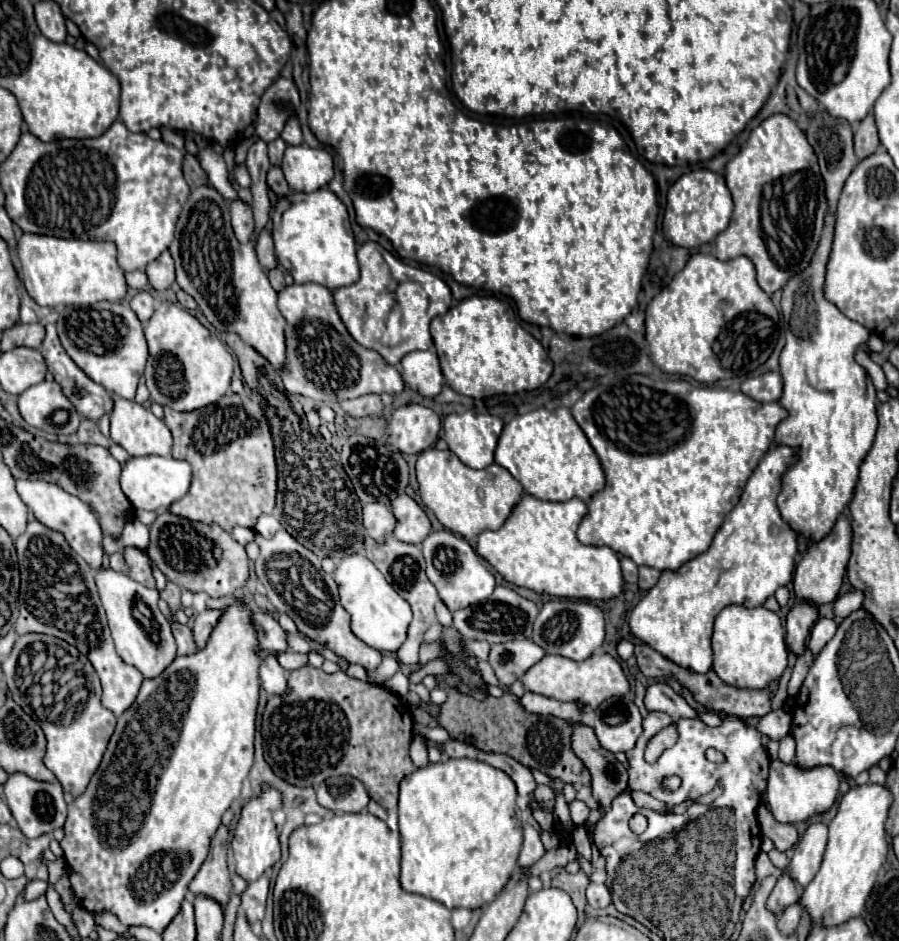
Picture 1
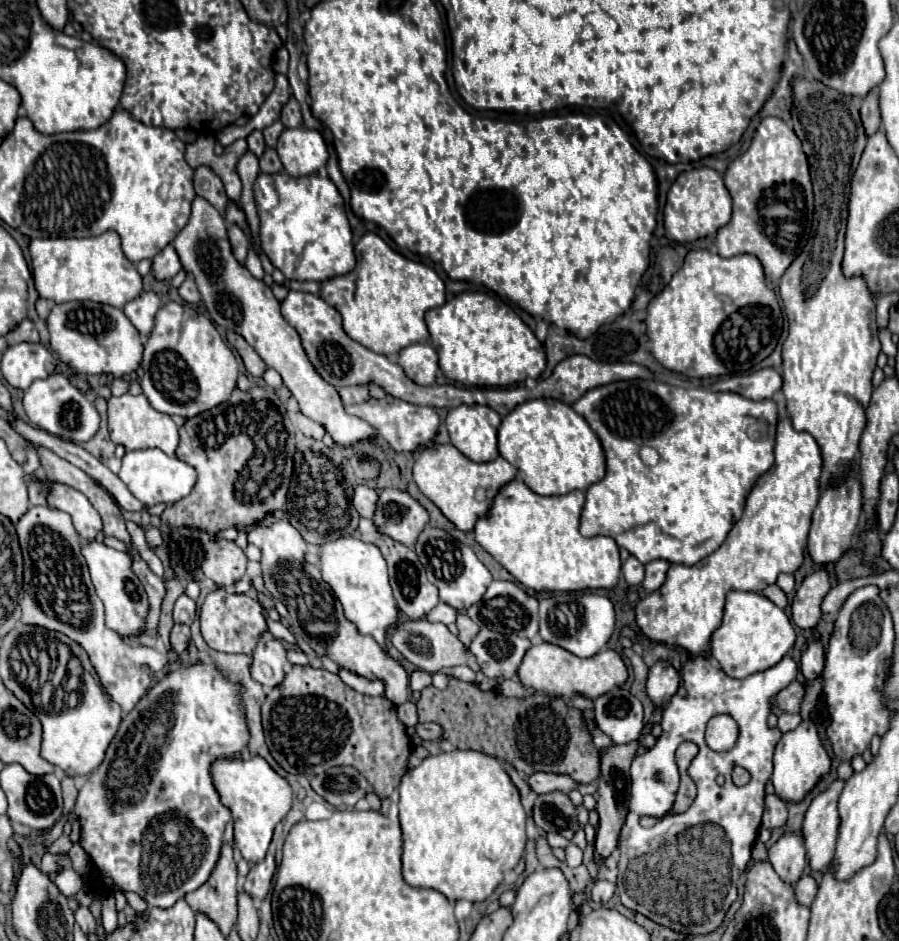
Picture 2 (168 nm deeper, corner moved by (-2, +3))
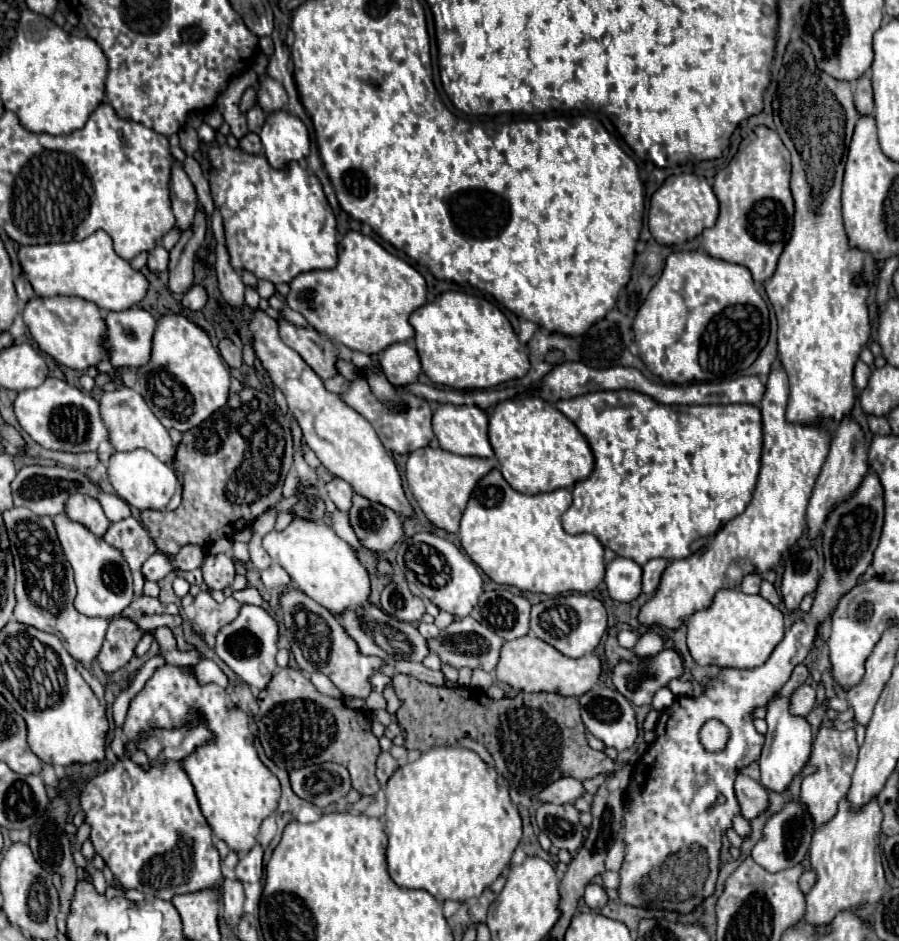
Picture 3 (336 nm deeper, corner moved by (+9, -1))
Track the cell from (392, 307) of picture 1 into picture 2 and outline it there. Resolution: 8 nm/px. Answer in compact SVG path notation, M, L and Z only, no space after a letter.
M364 234L356 246L356 266L350 274L334 276L320 282L320 298L334 306L342 316L344 332L376 354L392 356L402 348L428 342L424 312L444 304L446 292L440 276L420 264L394 252L378 234Z

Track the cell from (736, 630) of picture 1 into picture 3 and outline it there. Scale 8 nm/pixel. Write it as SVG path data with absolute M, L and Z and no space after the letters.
M719 590L713 598L713 604L709 610L697 612L691 618L687 618L687 646L693 656L693 660L699 666L719 666L719 668L739 668L739 670L751 670L767 662L775 646L783 640L783 614L779 608L769 604L759 594L749 596L741 590Z

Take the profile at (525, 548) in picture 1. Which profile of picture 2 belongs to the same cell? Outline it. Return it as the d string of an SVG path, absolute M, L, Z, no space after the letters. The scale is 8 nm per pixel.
M514 478L498 490L488 514L478 518L474 526L476 542L520 584L536 592L614 588L620 578L618 546L608 536L584 538L578 532L584 502L580 490L564 496L540 496Z

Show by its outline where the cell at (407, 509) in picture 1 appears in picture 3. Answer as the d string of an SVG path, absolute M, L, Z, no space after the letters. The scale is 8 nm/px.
M353 494L349 520L359 542L375 554L391 550L403 536L403 520L397 512L359 494Z

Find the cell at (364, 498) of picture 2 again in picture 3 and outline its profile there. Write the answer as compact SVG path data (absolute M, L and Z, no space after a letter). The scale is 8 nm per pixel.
M333 478L333 480L327 484L327 492L329 492L329 498L333 500L333 504L335 504L341 512L349 512L349 508L351 508L351 496L353 496L351 484L347 484L347 482L341 480L341 478Z

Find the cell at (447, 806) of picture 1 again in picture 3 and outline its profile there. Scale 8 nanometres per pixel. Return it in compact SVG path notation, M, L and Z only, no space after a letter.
M437 746L431 748L429 752L421 754L415 762L409 762L401 768L395 770L395 774L389 778L387 782L387 812L385 812L385 831L388 837L387 845L387 864L389 864L389 876L391 880L401 886L401 888L421 888L427 890L433 898L437 898L439 902L445 900L457 900L457 902L467 902L471 898L479 898L481 892L485 888L489 888L499 874L503 872L503 868L509 864L513 850L517 848L519 840L521 840L521 818L517 812L517 806L511 802L509 798L509 786L503 778L497 776L495 768L487 766L473 750L469 748L461 748L461 746Z

